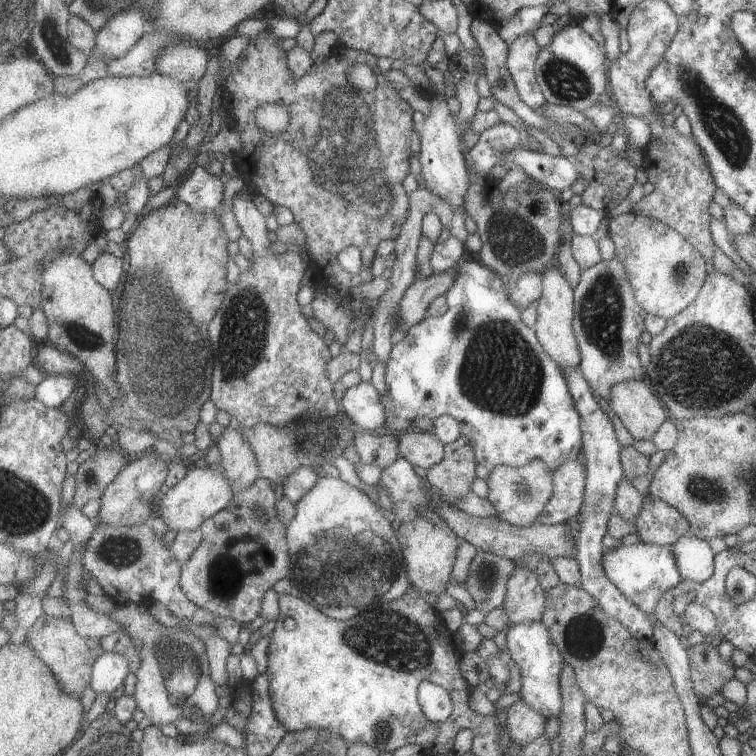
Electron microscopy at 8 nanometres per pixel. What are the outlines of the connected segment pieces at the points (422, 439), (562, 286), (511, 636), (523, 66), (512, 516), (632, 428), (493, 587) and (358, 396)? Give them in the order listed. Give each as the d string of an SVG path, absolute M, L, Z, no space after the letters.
M406 432L396 434L397 454L399 458L407 460L420 472L426 471L430 466L441 462L444 444L429 433Z
M554 262L551 268L545 268L541 275L542 291L541 296L534 306L537 312L535 324L531 327L537 342L543 348L543 352L559 366L561 374L573 366L579 366L580 352L577 348L573 334L571 319L573 318L572 302L574 288L567 284L567 280L561 276L558 265Z
M540 620L513 624L504 631L506 635L506 648L508 657L517 664L521 676L520 688L517 692L519 700L531 706L543 718L559 718L561 714L561 694L559 686L559 672L563 666L563 658L557 646L551 642L547 628Z
M528 33L519 34L507 47L509 58L505 66L509 70L520 99L531 110L539 110L546 102L539 85L535 82L533 72L539 49L532 34Z
M537 458L529 460L523 466L514 468L497 464L489 470L489 475L485 479L487 485L485 498L497 510L497 518L501 522L515 526L515 528L530 527L553 494L552 478L551 470L547 470L545 464Z
M645 379L623 380L611 386L609 404L635 441L650 441L651 436L670 417Z
M477 548L462 585L473 600L472 608L483 614L499 608L514 567L513 561Z
M359 381L359 384L346 388L339 408L356 430L378 432L385 427L386 410L383 410L380 394L370 381Z

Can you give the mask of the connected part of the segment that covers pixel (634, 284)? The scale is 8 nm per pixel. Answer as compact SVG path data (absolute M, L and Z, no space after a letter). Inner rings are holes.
M618 209L610 213L608 231L609 238L613 242L615 256L621 260L627 280L631 284L633 300L645 310L646 314L664 319L671 318L695 300L705 282L705 260L676 230L657 220L637 216L635 212L630 212L628 209Z

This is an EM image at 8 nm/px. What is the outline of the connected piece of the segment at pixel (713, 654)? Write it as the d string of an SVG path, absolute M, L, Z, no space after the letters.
M710 643L687 644L686 654L692 689L700 701L719 692L721 686L733 678L736 666L721 659L717 646Z

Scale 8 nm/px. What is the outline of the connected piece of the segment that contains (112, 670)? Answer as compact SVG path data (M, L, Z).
M105 651L94 664L92 687L95 692L113 694L125 684L130 672L129 660L119 652Z

